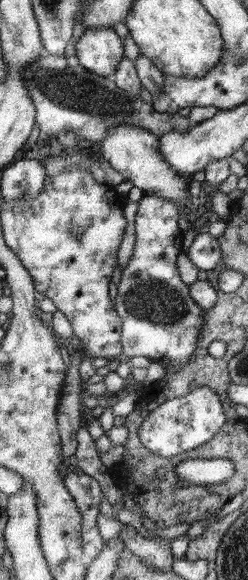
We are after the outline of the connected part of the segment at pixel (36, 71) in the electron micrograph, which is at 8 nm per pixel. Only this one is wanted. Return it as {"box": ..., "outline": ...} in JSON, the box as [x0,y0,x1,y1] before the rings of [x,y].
{"box":[23,52,197,148],"outline":[[[44,52],[36,60],[33,60],[32,65],[28,65],[23,70],[24,84],[37,112],[36,124],[40,128],[39,139],[43,142],[53,135],[56,136],[59,132],[70,130],[70,132],[74,132],[78,136],[82,143],[97,148],[103,142],[103,138],[107,136],[107,132],[113,126],[119,126],[119,124],[121,126],[146,128],[157,137],[162,137],[175,129],[178,132],[186,132],[197,124],[196,121],[192,122],[188,116],[182,116],[179,113],[157,111],[147,96],[133,95],[131,92],[126,92],[115,83],[114,77],[98,76],[80,65],[70,67],[66,59],[64,55],[56,56]]]}

